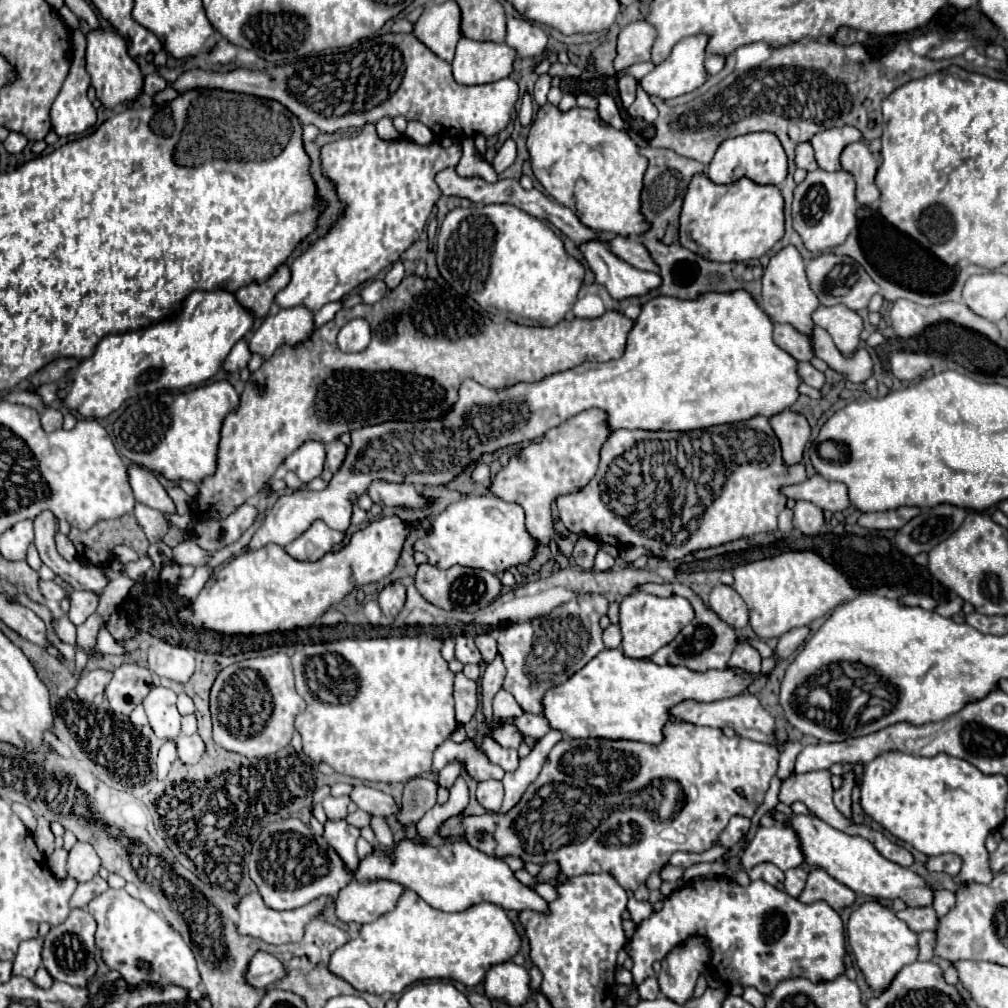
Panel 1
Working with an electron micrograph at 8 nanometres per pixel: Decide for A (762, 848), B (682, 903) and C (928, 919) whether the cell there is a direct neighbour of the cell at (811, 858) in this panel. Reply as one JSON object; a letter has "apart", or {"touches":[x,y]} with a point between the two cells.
{"A":{"touches":[797,840]},"B":"apart","C":{"touches":[919,907]}}

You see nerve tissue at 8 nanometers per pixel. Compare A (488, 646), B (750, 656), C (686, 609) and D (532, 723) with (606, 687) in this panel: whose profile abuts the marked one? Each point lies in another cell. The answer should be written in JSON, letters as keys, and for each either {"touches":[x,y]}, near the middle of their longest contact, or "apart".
{"A":"apart","B":{"touches":[742,670]},"C":{"touches":[629,656]},"D":{"touches":[546,721]}}

